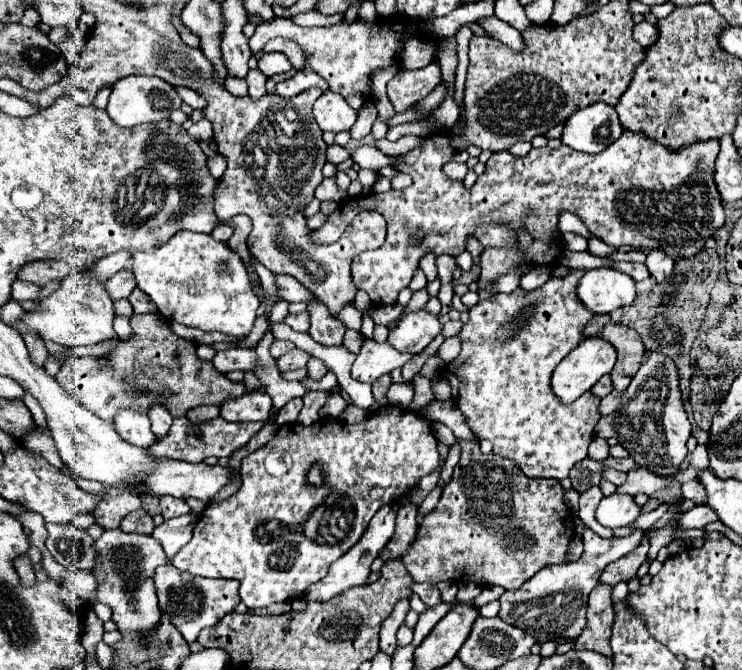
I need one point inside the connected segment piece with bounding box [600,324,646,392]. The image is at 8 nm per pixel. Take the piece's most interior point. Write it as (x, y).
(630, 352)

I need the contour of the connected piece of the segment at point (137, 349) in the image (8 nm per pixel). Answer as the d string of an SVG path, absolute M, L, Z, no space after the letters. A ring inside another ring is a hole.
M142 314L142 316L132 316L130 320L132 324L132 330L134 330L134 336L120 342L118 348L108 354L108 364L104 368L100 368L100 364L96 360L80 360L80 358L70 358L62 364L56 380L76 398L80 400L88 410L92 410L94 414L98 414L100 418L104 420L112 420L116 410L120 408L134 408L138 412L146 412L148 404L154 400L154 396L158 396L158 400L170 410L172 416L182 416L186 414L188 410L196 408L196 406L202 406L202 404L224 404L224 400L236 400L240 396L244 396L246 390L246 384L244 382L232 382L228 380L224 374L216 372L216 368L212 366L212 362L204 362L196 356L196 344L184 340L184 338L178 338L174 332L170 332L168 328L168 322L160 316L160 314ZM136 378L140 386L150 386L154 396L148 396L148 398L132 398L128 396L130 392L130 380Z

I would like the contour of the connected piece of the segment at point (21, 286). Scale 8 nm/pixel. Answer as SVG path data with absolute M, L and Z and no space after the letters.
M16 280L12 284L12 298L18 300L18 302L24 302L24 300L40 300L40 292L42 292L40 286L28 284L24 280Z

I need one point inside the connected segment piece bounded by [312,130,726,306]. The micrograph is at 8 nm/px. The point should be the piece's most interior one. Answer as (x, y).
(636, 192)

